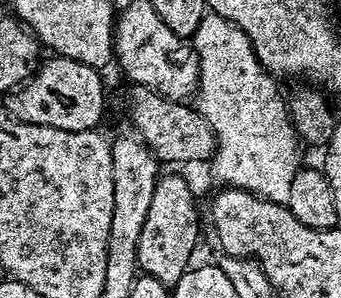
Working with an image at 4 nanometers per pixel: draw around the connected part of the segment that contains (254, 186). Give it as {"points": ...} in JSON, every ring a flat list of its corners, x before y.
{"points":[[205,16,195,32,193,49,199,57,199,89,193,95,193,105,215,133,215,153,209,159,212,176,224,187,236,186,259,194,271,202,286,204,293,185,293,176,297,176,301,168,301,139,295,133,288,103,285,98,283,102,282,96,279,95,279,86,275,83,278,81,268,74,257,60,249,36,245,36,241,28,224,18]]}

